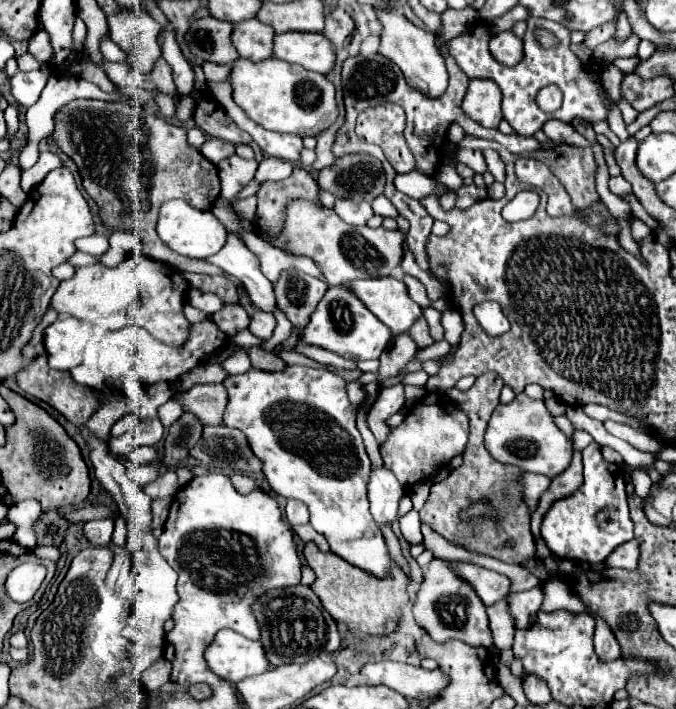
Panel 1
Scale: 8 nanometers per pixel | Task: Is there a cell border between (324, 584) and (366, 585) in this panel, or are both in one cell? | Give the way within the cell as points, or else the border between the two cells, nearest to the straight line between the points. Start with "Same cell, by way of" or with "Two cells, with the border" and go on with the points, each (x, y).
Same cell, by way of (345, 590)

